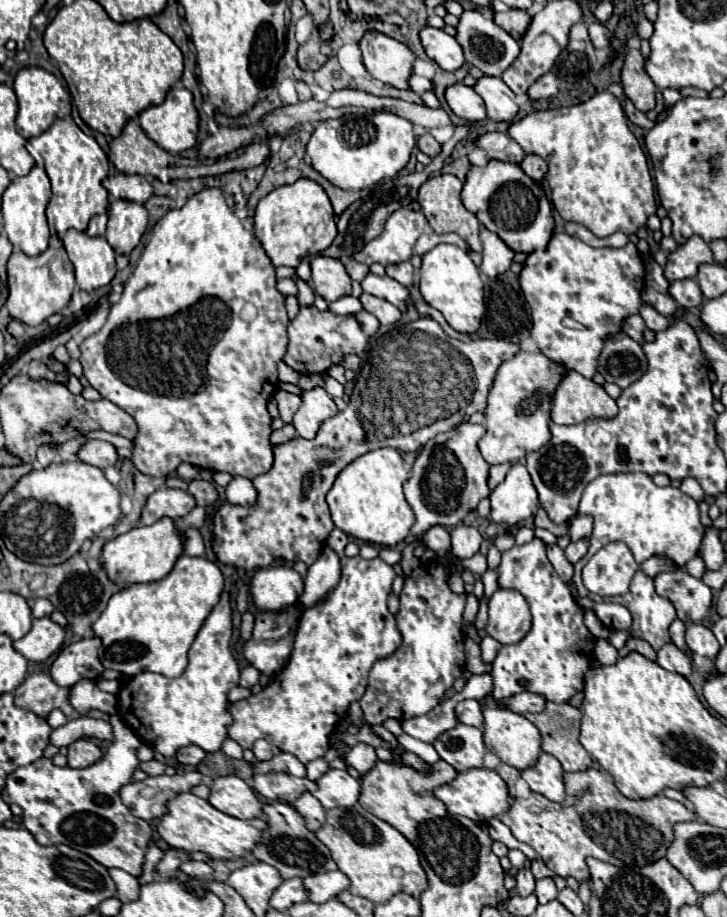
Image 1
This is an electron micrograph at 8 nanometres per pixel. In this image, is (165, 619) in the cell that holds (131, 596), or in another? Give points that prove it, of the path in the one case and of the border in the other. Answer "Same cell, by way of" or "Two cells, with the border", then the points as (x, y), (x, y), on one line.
Same cell, by way of (150, 603)

